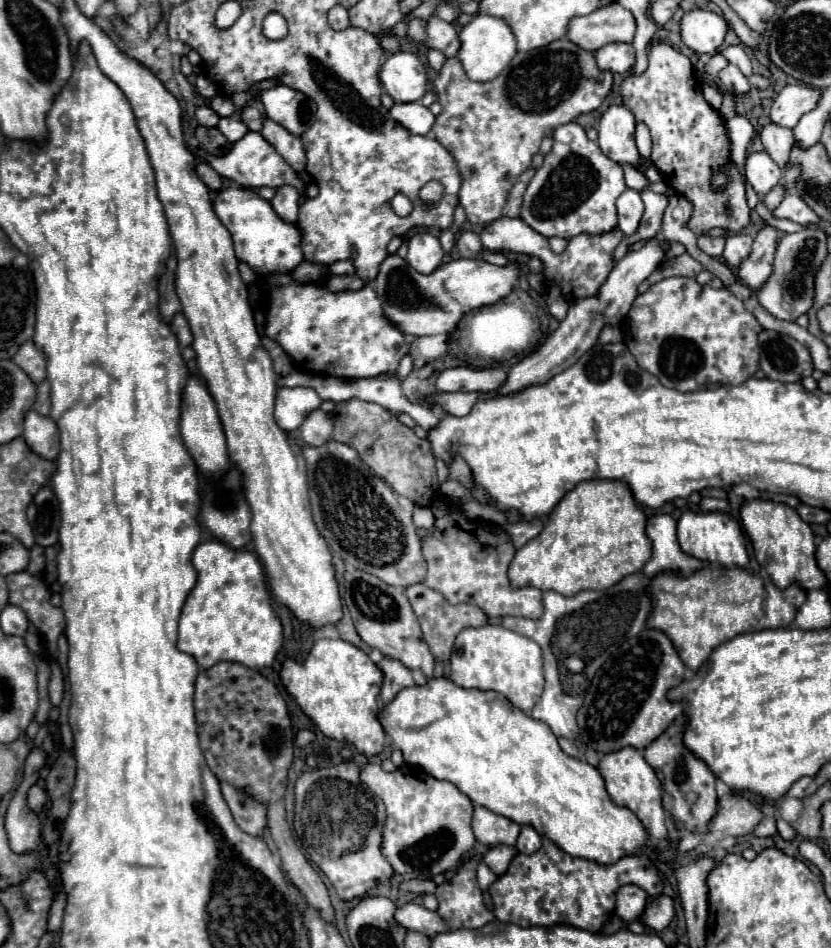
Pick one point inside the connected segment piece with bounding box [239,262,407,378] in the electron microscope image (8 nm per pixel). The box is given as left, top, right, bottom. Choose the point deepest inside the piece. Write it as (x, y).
(346, 334)

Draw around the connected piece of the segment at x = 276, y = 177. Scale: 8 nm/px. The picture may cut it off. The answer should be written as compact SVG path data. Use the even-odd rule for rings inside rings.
M247 132L239 142L235 142L231 146L231 150L225 156L209 156L209 153L199 149L198 154L203 157L213 168L215 172L219 172L219 176L229 178L233 182L237 182L243 188L279 188L283 184L291 184L293 188L297 188L299 194L305 192L305 182L297 176L297 172L293 172L291 166L287 166L287 162L275 152L275 148L271 148L271 144L267 144L267 140L263 140L263 136L259 132Z

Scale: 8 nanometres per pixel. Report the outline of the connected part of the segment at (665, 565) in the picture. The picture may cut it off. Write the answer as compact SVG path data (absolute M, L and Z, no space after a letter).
M659 514L649 518L647 522L647 538L651 540L653 554L643 566L643 574L647 578L655 578L661 572L671 572L679 570L679 576L687 578L693 572L701 570L701 562L697 558L687 556L677 542L675 528L671 526L671 516L669 514Z

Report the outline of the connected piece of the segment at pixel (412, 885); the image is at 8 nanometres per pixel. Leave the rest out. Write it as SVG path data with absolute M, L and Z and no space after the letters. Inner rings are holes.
M407 880L399 888L401 890L411 890L415 894L433 894L437 890L437 884L433 880Z

